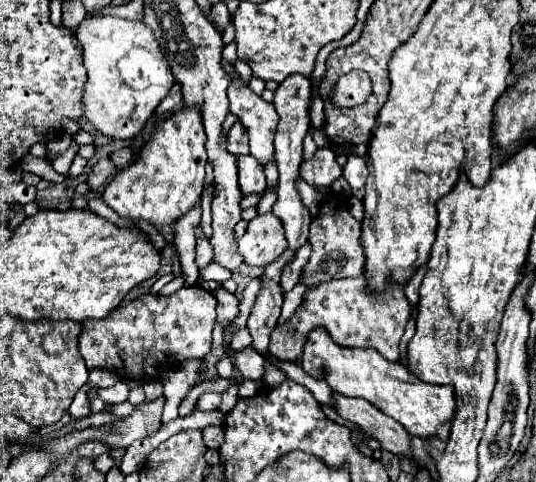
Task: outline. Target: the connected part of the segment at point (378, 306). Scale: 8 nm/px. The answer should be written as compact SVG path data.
M350 277L340 281L322 283L314 289L310 289L304 295L302 305L296 309L296 313L278 329L274 329L270 337L270 355L274 355L278 361L296 361L302 355L302 345L306 341L306 333L318 325L326 327L332 333L332 339L342 347L374 347L378 349L386 359L398 361L400 351L398 343L404 335L404 327L412 315L410 303L402 289L390 289L386 297L366 297L362 293L362 285L366 285L364 277Z

